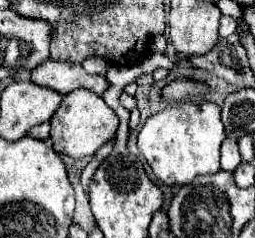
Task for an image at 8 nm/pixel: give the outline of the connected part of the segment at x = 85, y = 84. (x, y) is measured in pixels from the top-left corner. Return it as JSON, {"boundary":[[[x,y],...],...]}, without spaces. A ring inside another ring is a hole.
{"boundary":[[[46,58],[32,70],[32,82],[54,88],[60,94],[68,94],[76,88],[88,88],[96,94],[102,94],[108,88],[108,80],[104,76],[90,76],[82,64],[58,62],[54,58]]]}

